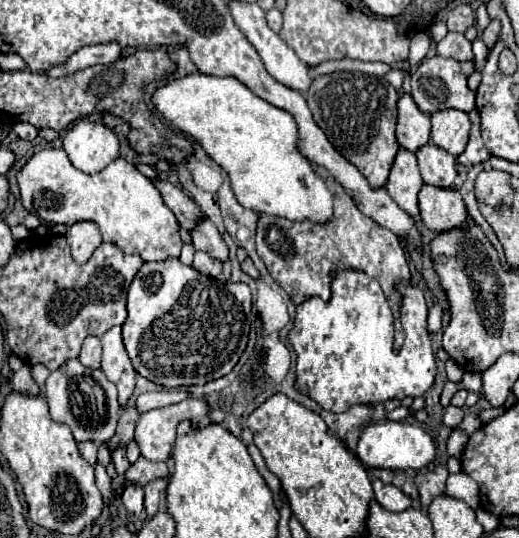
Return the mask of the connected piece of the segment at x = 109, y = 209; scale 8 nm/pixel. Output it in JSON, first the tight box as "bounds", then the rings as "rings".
{"bounds":[17,149,181,261],"rings":[[[43,149],[19,171],[17,183],[23,207],[29,213],[37,213],[47,223],[71,227],[79,221],[93,221],[99,225],[105,243],[117,245],[127,255],[139,255],[143,261],[165,261],[181,253],[179,221],[165,205],[151,179],[121,157],[103,171],[87,175],[71,165],[63,149]]]}

